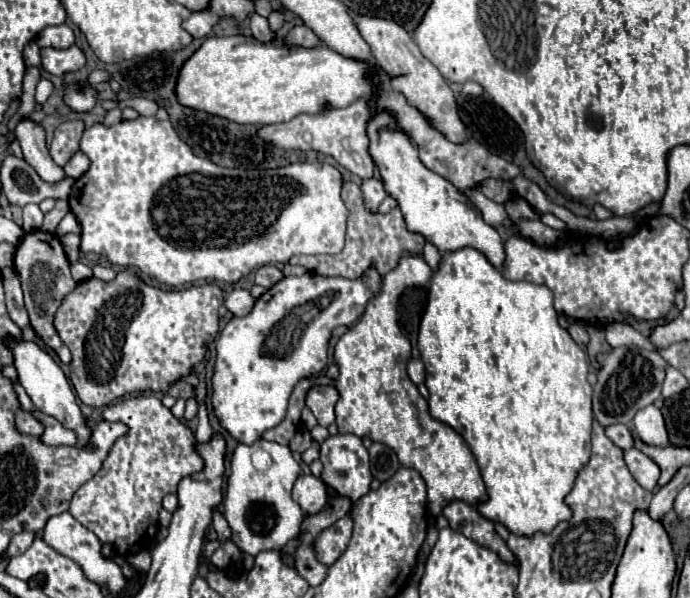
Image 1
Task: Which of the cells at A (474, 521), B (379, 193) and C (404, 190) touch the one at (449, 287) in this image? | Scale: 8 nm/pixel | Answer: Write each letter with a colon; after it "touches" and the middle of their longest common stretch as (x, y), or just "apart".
A: touches (483, 516)
B: apart
C: touches (478, 250)

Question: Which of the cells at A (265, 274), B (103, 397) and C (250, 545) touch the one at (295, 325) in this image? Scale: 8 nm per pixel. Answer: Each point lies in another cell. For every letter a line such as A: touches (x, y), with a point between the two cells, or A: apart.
A: touches (276, 283)
B: touches (218, 333)
C: touches (250, 444)

